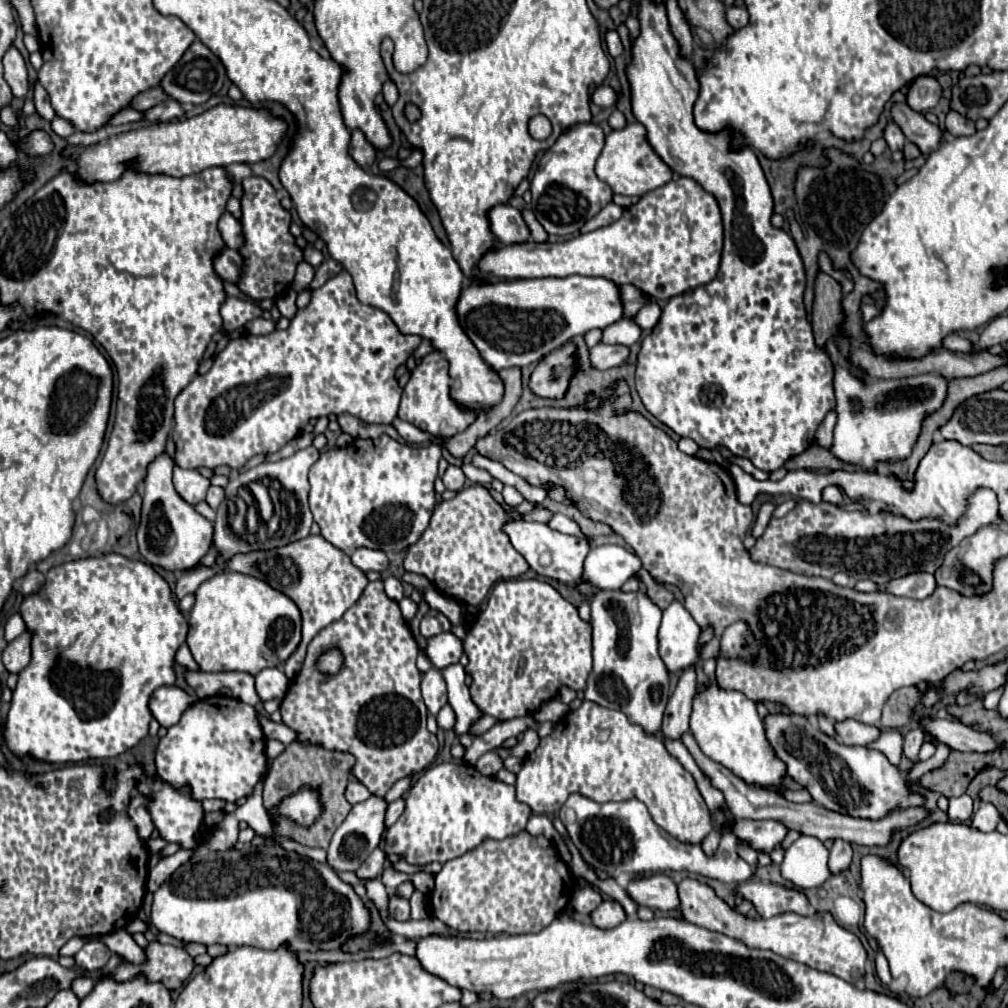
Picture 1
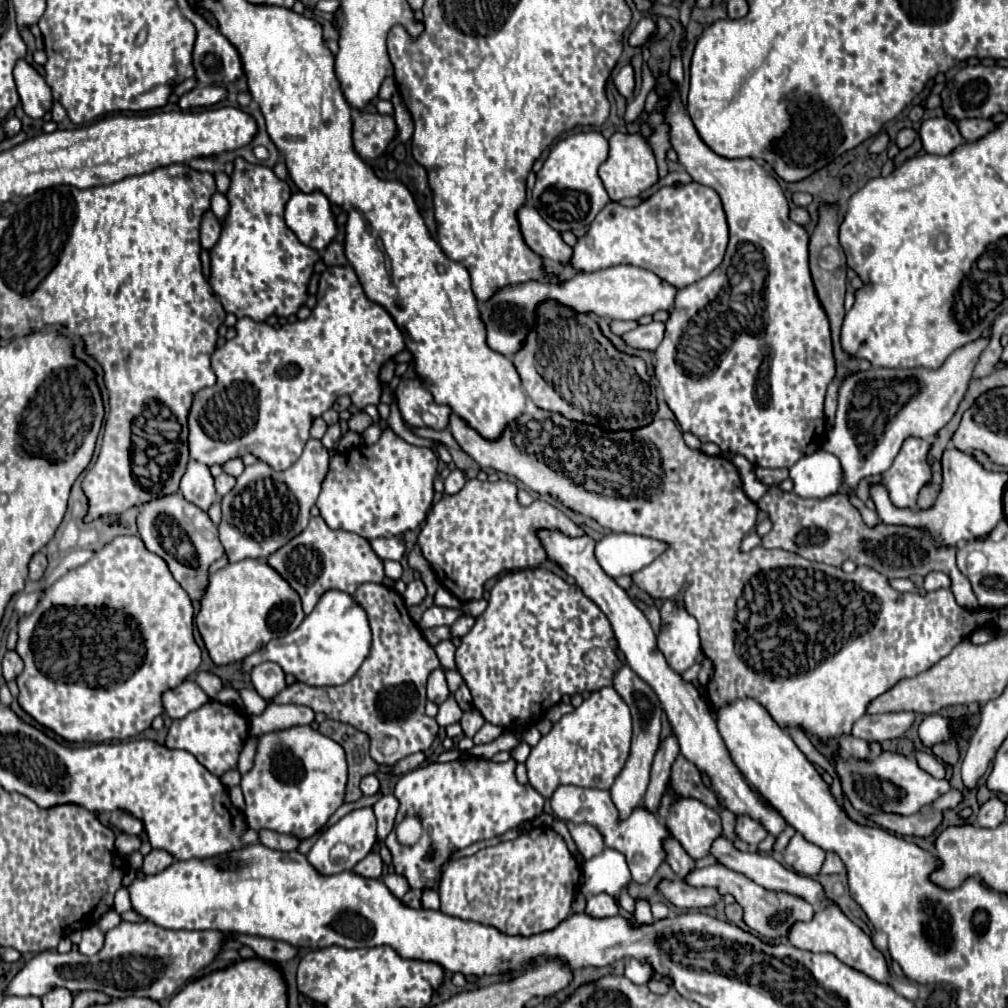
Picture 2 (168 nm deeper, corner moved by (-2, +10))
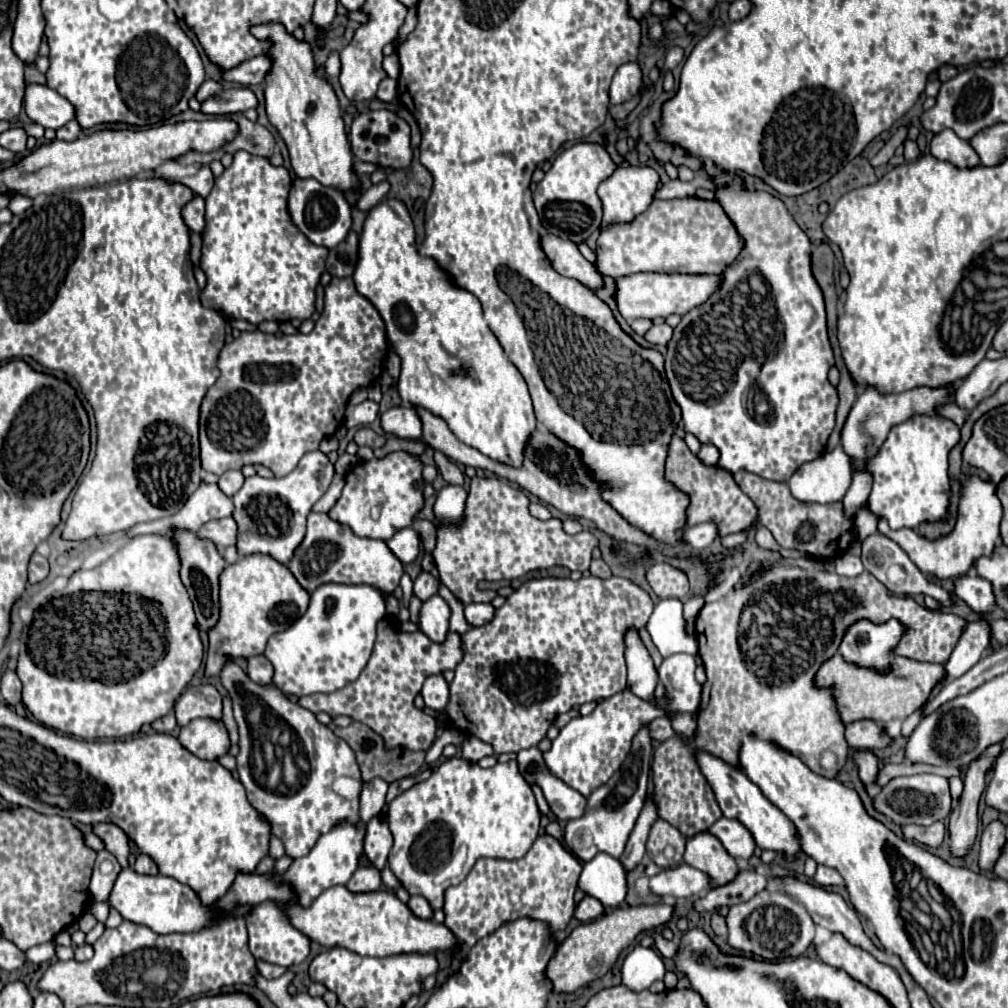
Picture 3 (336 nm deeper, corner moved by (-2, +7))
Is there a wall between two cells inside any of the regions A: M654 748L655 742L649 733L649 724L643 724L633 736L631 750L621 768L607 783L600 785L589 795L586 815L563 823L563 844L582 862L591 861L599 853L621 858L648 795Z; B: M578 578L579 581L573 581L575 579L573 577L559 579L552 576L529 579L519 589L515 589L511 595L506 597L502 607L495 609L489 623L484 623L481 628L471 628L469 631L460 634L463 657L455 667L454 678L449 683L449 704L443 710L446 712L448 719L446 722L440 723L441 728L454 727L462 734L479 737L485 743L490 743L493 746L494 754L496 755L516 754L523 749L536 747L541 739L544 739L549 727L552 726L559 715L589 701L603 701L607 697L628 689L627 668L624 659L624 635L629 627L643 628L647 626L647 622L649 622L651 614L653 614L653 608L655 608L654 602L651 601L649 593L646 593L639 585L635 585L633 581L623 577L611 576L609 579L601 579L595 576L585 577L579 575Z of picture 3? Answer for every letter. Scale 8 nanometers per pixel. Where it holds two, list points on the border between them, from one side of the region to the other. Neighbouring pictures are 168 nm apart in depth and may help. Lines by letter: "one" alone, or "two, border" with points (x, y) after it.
A: one
B: one

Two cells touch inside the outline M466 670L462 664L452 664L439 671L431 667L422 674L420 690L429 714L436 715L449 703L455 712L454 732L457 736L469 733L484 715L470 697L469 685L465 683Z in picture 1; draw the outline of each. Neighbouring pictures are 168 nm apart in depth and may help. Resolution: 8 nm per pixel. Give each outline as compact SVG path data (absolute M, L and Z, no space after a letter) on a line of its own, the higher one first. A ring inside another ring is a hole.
M458 663L445 667L440 672L445 679L448 703L455 712L453 730L457 736L469 733L484 713L474 705L473 698L470 697L469 685L465 683L466 670Z
M431 667L422 674L420 690L429 714L436 715L448 703L445 679L438 668Z

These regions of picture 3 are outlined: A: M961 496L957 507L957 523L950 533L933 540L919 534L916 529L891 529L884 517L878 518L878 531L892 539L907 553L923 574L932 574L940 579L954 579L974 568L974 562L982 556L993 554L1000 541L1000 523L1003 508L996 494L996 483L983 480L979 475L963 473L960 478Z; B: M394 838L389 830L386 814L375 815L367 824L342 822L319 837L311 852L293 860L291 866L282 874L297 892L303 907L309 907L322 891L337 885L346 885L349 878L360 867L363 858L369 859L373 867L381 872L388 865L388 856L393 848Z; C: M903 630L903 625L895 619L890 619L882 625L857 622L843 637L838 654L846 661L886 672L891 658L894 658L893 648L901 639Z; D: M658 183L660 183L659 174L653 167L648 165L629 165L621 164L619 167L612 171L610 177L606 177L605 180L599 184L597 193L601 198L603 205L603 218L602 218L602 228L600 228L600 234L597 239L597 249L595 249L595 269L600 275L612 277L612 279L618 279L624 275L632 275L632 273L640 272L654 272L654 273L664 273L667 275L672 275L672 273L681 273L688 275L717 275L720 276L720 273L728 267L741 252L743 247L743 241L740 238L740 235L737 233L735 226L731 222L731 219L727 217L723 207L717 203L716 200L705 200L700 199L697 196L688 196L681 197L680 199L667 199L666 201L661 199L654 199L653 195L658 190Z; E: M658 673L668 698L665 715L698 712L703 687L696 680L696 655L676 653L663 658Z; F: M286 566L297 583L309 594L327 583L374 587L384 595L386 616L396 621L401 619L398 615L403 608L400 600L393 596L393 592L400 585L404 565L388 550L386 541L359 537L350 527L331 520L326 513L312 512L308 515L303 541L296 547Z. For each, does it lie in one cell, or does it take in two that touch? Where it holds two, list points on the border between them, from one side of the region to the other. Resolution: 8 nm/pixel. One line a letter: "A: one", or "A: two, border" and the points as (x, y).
A: one
B: two, border (365, 825), (364, 841), (364, 857)
C: one
D: two, border (654, 199), (644, 210), (630, 220), (612, 222), (602, 228)
E: one
F: one

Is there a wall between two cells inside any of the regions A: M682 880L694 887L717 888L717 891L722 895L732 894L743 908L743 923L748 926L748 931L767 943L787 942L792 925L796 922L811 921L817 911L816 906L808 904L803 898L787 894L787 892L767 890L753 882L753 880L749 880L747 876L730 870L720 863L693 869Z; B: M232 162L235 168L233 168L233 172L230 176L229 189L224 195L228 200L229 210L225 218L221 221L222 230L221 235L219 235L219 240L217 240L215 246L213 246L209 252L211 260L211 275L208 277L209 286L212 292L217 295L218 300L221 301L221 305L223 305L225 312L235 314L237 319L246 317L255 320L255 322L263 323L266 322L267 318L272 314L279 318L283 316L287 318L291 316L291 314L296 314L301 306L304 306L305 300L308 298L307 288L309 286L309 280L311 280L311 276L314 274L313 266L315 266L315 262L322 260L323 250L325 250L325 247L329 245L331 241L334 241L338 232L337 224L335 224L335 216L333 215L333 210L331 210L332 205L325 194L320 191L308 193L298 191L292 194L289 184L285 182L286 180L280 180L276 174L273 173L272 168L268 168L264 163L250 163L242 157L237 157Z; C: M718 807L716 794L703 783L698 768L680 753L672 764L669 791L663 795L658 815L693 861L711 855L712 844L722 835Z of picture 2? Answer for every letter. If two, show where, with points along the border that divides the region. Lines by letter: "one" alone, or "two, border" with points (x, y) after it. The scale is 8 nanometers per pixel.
A: one
B: two, border (292, 194), (286, 201), (283, 212), (284, 222), (302, 243), (317, 249), (321, 253)
C: two, border (669, 790), (681, 797), (694, 797), (717, 809)

